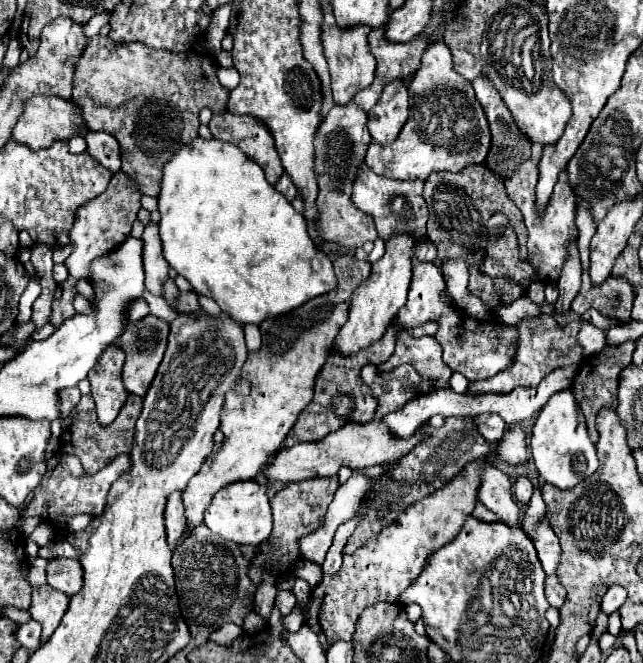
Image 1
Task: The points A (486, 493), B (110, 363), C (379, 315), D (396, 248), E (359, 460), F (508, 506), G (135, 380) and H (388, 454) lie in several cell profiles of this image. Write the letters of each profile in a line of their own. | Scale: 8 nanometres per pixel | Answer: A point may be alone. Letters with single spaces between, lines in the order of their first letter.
A F
B
C D
E H
G

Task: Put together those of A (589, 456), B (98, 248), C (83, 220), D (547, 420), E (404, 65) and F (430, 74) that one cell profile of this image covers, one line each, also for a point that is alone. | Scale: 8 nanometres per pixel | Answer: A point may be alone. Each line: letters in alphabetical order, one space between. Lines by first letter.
A D
B C
E
F

